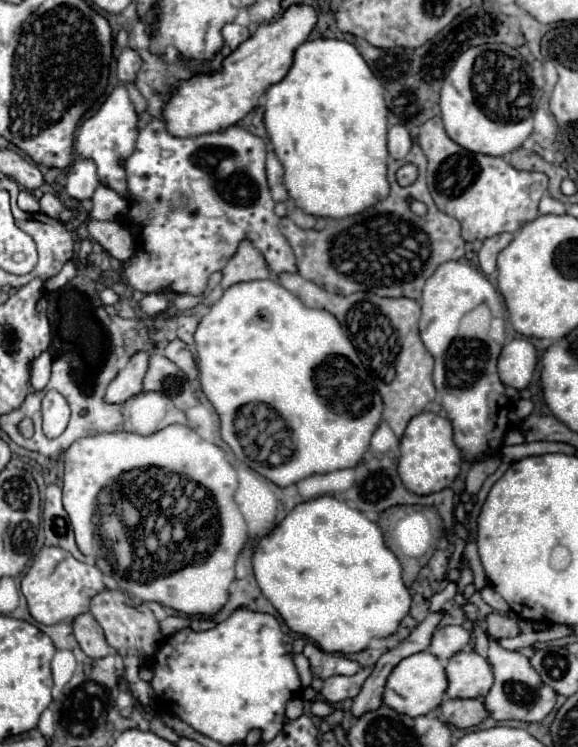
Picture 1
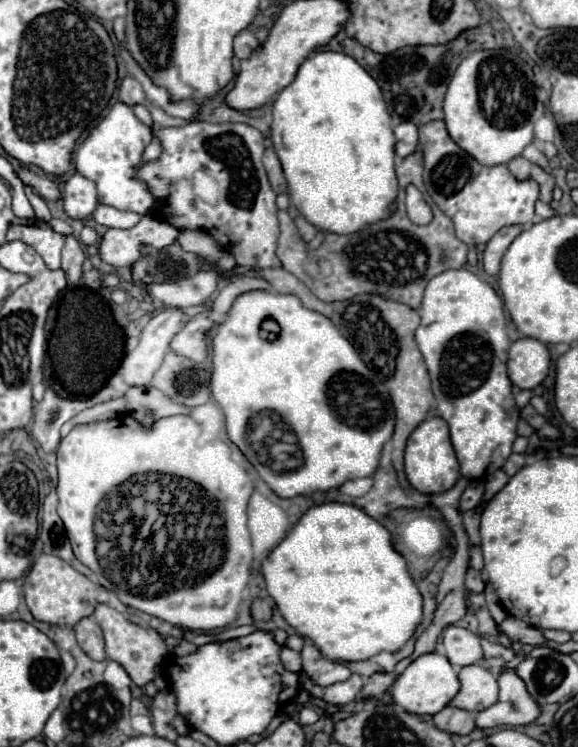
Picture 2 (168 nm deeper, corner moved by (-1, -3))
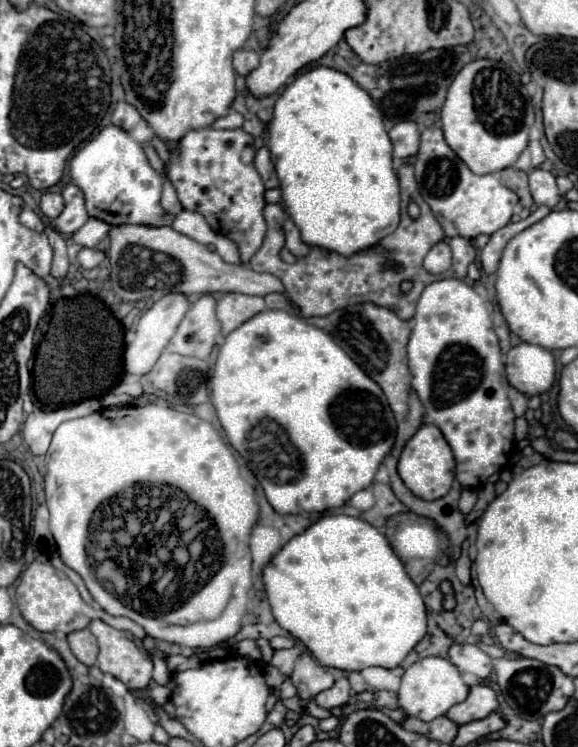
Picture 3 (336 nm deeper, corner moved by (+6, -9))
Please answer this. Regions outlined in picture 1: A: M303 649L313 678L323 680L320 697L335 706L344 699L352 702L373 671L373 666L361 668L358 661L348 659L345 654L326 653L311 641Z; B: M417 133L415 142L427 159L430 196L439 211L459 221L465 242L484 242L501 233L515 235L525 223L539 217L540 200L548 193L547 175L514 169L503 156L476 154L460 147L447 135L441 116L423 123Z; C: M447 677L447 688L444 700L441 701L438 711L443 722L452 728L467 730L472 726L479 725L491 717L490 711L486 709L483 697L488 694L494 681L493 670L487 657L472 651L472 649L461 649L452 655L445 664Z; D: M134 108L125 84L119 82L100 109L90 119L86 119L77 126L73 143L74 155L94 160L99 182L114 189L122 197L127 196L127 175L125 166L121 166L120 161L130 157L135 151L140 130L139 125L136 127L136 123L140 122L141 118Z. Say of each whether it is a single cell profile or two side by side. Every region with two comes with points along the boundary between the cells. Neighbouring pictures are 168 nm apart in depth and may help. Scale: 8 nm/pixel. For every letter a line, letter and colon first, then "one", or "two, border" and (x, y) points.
A: two, border (360, 668), (353, 674), (336, 674), (323, 680)
B: one
C: two, border (445, 697), (464, 698), (482, 698)
D: one

